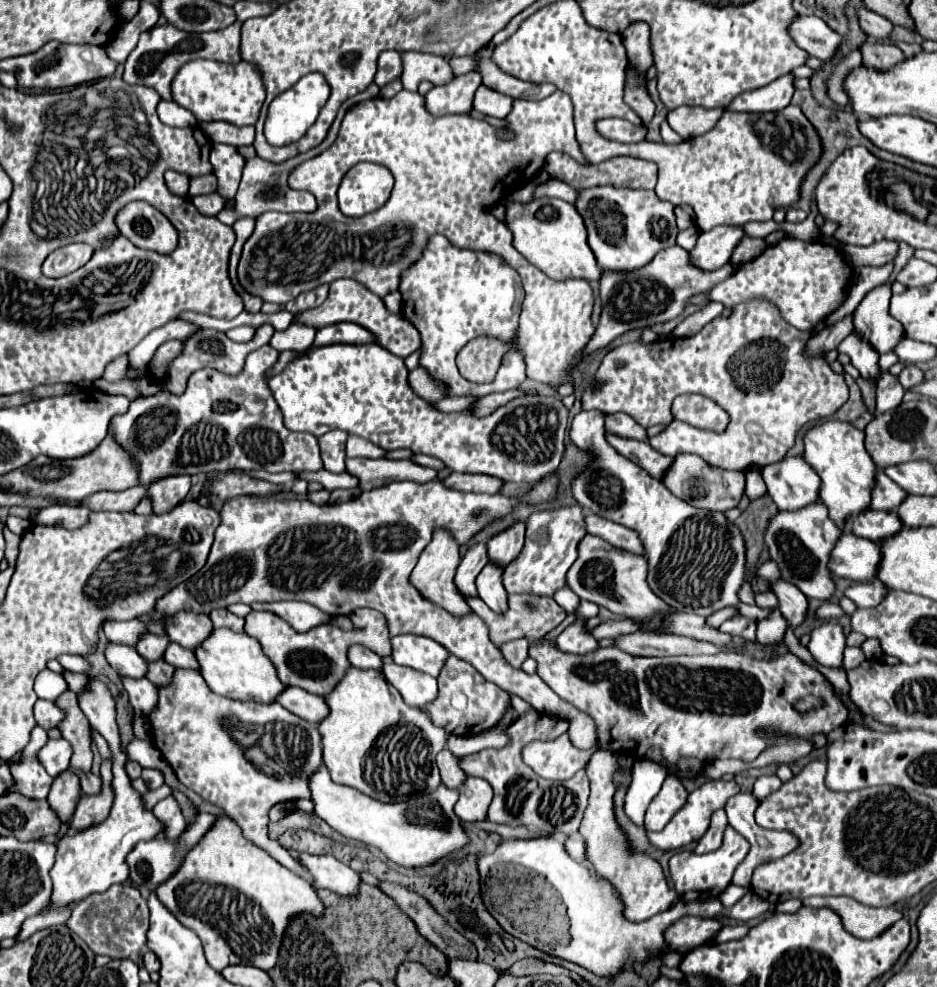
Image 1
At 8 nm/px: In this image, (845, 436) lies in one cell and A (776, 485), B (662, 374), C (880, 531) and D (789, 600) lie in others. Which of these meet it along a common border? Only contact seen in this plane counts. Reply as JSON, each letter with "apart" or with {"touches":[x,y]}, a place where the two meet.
{"A":{"touches":[815,473]},"B":{"touches":[821,421]},"C":{"touches":[852,517]},"D":"apart"}

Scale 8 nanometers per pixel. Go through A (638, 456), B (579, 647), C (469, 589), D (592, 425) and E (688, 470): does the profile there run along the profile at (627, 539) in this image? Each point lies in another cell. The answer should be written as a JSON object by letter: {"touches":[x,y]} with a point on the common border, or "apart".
{"A":"apart","B":"apart","C":"apart","D":{"touches":[621,525]},"E":"apart"}

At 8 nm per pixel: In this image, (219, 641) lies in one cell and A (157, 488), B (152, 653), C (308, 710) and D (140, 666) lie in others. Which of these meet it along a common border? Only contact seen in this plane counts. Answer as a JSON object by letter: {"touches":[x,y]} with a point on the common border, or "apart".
{"A":"apart","B":"apart","C":{"touches":[279,694]},"D":"apart"}

